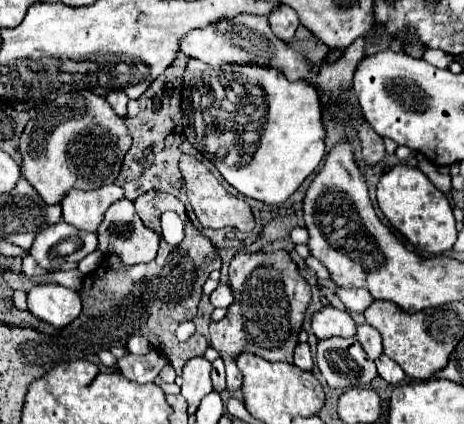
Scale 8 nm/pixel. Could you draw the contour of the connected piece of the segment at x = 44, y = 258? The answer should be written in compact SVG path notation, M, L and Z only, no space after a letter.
M64 220L42 230L32 248L30 256L46 270L58 270L62 262L80 262L84 256L98 248L98 236L78 230Z

